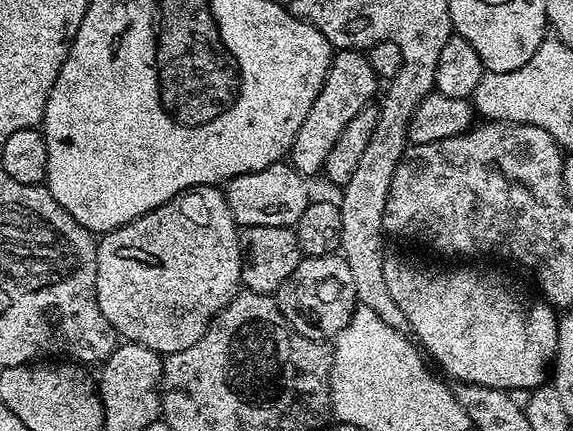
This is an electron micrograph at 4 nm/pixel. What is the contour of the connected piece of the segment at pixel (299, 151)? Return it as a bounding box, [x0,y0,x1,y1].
[287,49,379,177]

